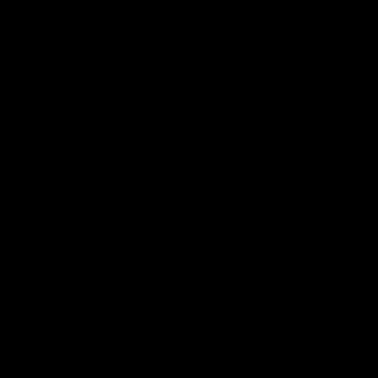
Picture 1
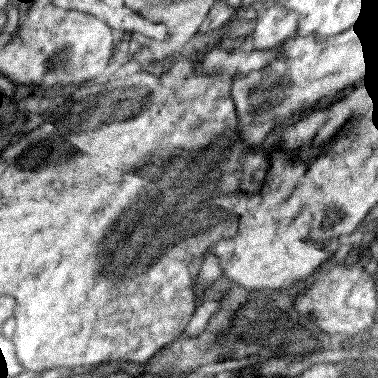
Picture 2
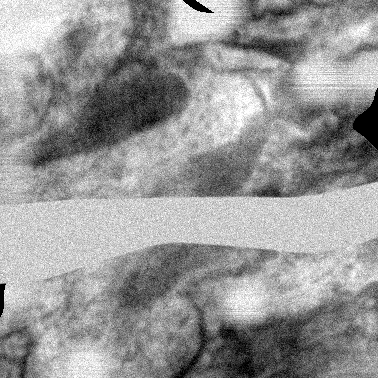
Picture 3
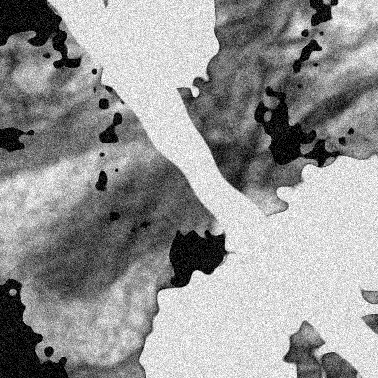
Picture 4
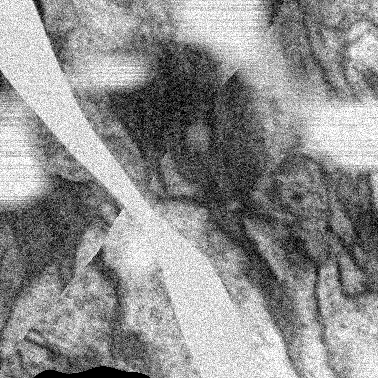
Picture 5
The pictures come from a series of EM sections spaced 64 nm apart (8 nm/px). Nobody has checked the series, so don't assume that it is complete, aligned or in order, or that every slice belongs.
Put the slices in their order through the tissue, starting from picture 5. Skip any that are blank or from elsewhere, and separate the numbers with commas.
5, 4, 2, 3

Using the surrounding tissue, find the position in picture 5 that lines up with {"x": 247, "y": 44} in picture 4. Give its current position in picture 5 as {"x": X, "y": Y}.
{"x": 346, "y": 214}

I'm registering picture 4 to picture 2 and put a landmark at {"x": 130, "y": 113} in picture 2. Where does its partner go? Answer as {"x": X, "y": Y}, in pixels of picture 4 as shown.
{"x": 126, "y": 136}

